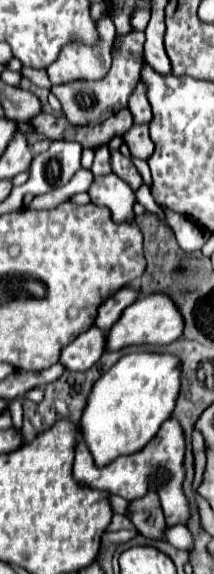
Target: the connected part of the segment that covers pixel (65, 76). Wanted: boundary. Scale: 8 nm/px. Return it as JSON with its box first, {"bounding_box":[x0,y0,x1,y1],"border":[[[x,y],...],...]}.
{"bounding_box":[47,40,111,84],"border":[[[109,40],[87,48],[71,44],[61,50],[59,58],[47,68],[53,84],[69,84],[77,80],[101,80],[111,68]]]}

